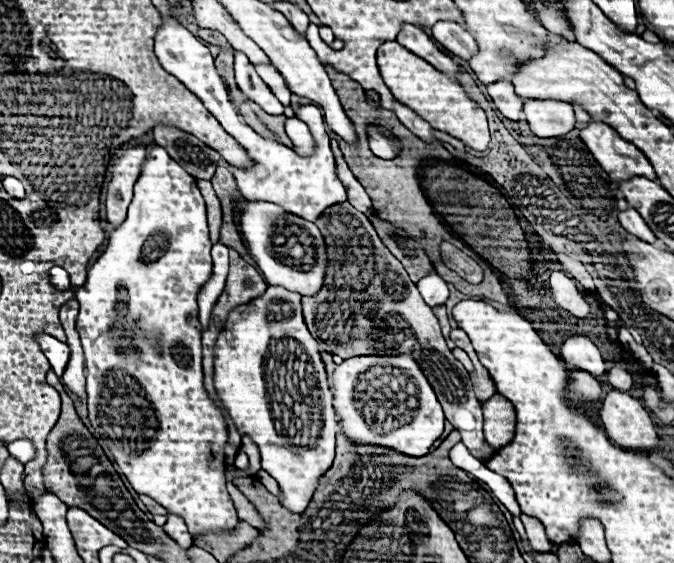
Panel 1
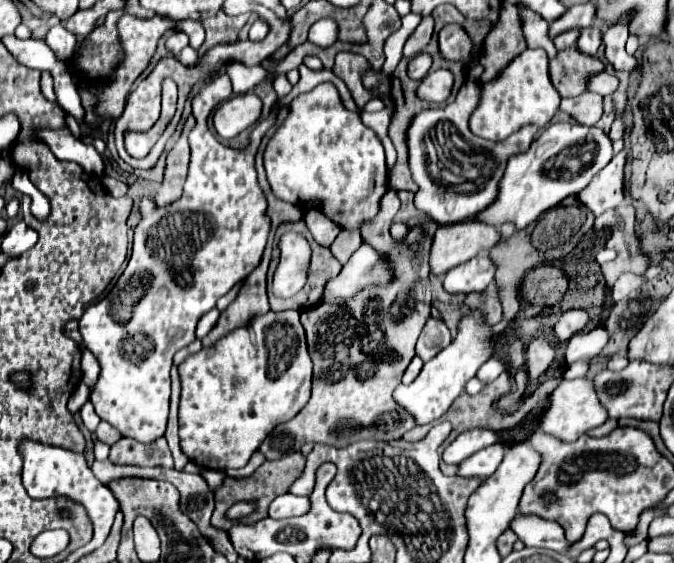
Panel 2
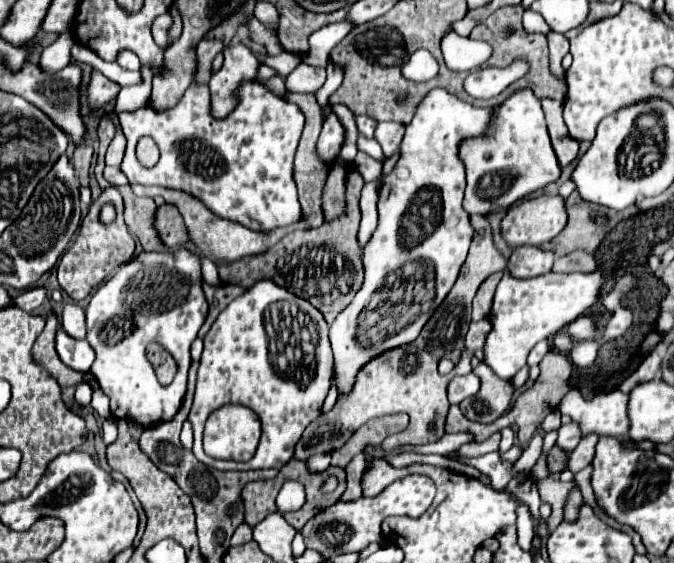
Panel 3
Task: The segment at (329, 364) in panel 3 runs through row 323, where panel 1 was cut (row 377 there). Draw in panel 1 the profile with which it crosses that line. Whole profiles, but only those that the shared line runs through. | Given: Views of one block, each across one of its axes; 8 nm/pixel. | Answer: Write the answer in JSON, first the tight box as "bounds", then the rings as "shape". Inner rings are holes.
{"bounds":[214,286,336,514],"shape":[[[268,286],[268,290],[256,298],[254,302],[248,302],[246,306],[238,306],[238,310],[230,312],[230,318],[222,330],[222,336],[218,338],[218,346],[216,346],[216,358],[214,358],[214,388],[226,408],[226,412],[230,414],[230,418],[234,420],[238,432],[244,436],[248,434],[258,446],[260,446],[260,454],[262,454],[262,468],[278,482],[280,490],[284,492],[284,502],[282,506],[288,508],[290,512],[302,514],[318,486],[320,476],[332,466],[334,460],[334,436],[336,436],[336,416],[334,416],[334,408],[332,408],[332,394],[326,382],[326,370],[322,366],[320,360],[320,350],[318,350],[318,342],[310,336],[304,318],[302,318],[302,308],[300,308],[300,294],[290,294],[290,290],[282,290],[280,286]]]}

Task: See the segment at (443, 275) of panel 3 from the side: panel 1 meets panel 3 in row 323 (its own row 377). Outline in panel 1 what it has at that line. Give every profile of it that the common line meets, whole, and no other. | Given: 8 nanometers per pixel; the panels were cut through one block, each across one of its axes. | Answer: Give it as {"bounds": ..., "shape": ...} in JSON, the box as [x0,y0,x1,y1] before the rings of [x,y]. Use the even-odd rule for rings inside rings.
{"bounds":[334,354,446,456],"shape":[[[410,354],[344,360],[334,370],[334,408],[350,440],[390,446],[408,456],[428,454],[446,420],[430,382]]]}

